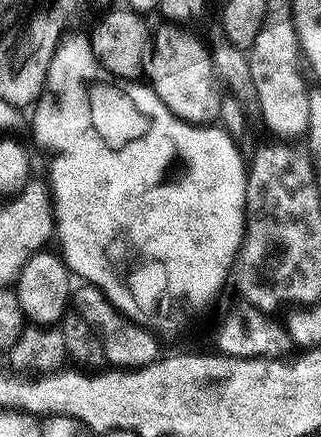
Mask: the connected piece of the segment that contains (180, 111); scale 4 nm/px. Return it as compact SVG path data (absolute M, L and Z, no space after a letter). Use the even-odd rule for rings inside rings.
M172 21L152 32L151 50L147 55L147 83L162 107L182 123L209 125L221 113L222 94L217 93L218 80L208 46L192 35L192 30Z

